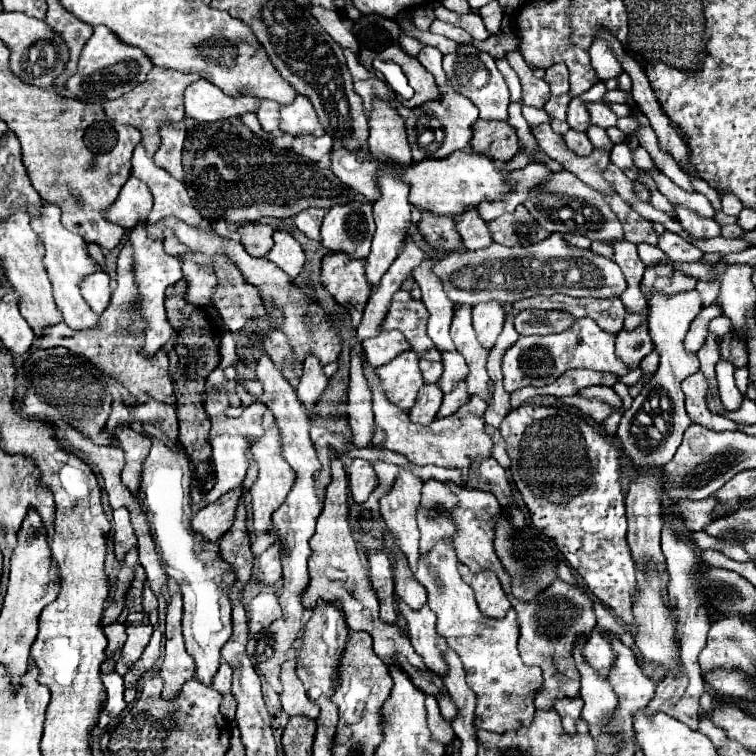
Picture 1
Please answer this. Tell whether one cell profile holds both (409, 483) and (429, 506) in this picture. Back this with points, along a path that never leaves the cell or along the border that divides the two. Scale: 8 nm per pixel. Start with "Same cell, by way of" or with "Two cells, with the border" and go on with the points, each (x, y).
Two cells, with the border (420, 555), (418, 549), (420, 544), (420, 530), (418, 527), (416, 515), (419, 502), (421, 501), (421, 494), (424, 482)

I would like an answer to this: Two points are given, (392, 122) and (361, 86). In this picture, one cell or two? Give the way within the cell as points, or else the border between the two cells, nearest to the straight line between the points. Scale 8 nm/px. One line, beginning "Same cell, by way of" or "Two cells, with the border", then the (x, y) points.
Two cells, with the border (368, 117), (371, 115), (372, 112), (372, 101), (374, 97), (384, 98), (391, 104), (395, 104)

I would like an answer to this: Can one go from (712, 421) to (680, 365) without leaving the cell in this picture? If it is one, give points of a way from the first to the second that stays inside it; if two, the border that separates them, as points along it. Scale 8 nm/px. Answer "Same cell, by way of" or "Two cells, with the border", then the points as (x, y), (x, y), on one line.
Two cells, with the border (692, 423), (685, 408), (685, 395), (681, 384), (685, 378), (696, 374), (700, 370)

